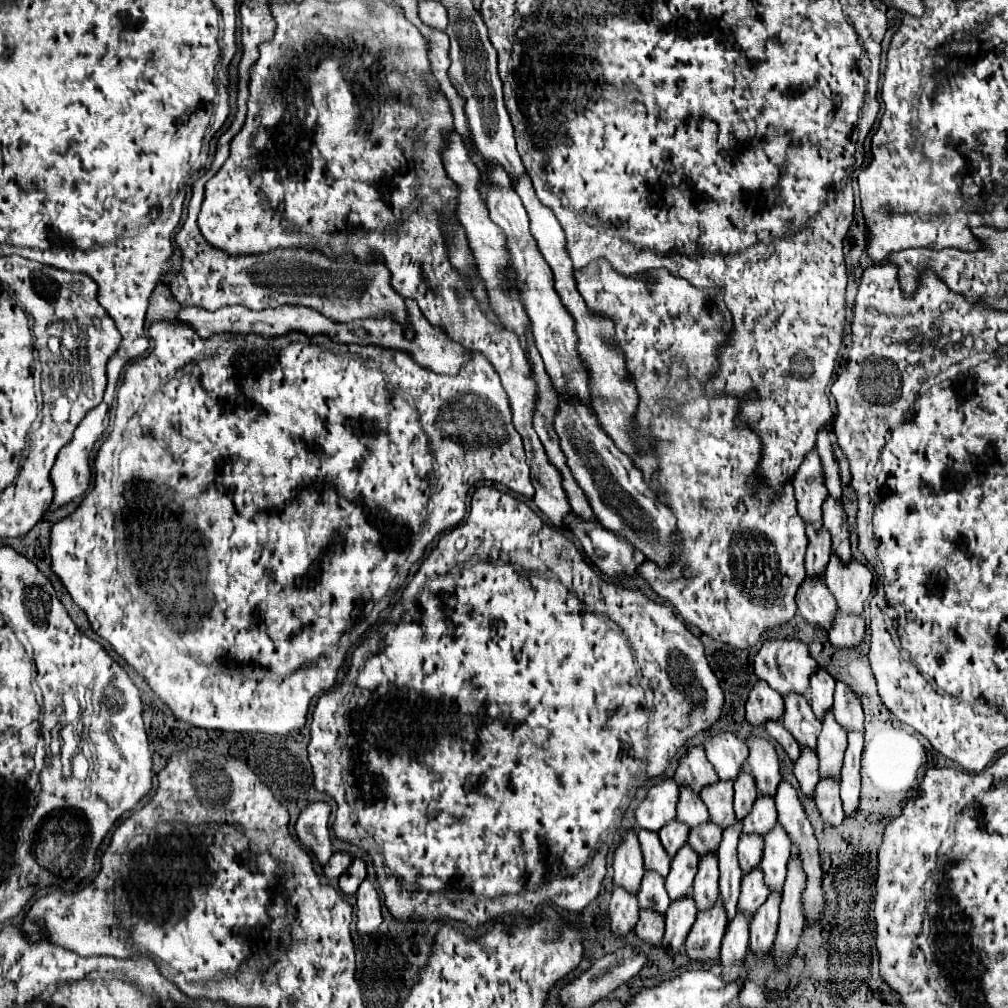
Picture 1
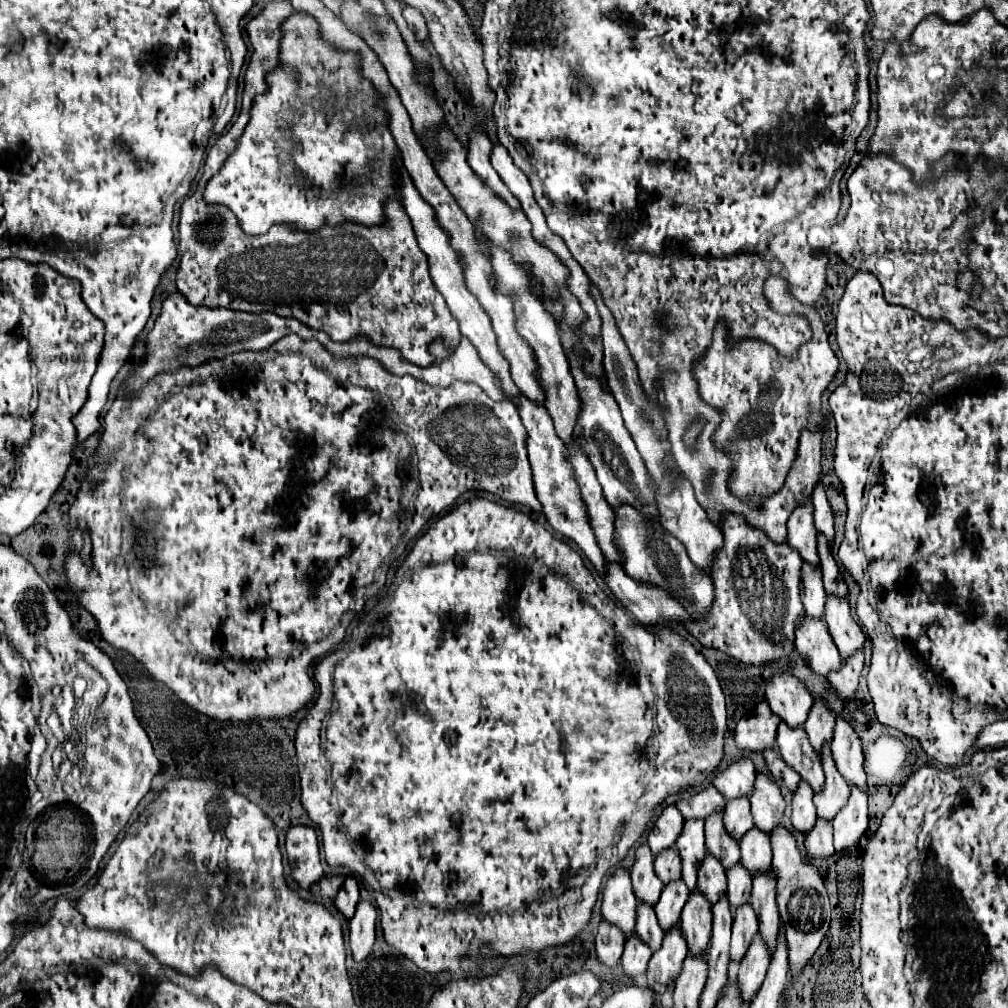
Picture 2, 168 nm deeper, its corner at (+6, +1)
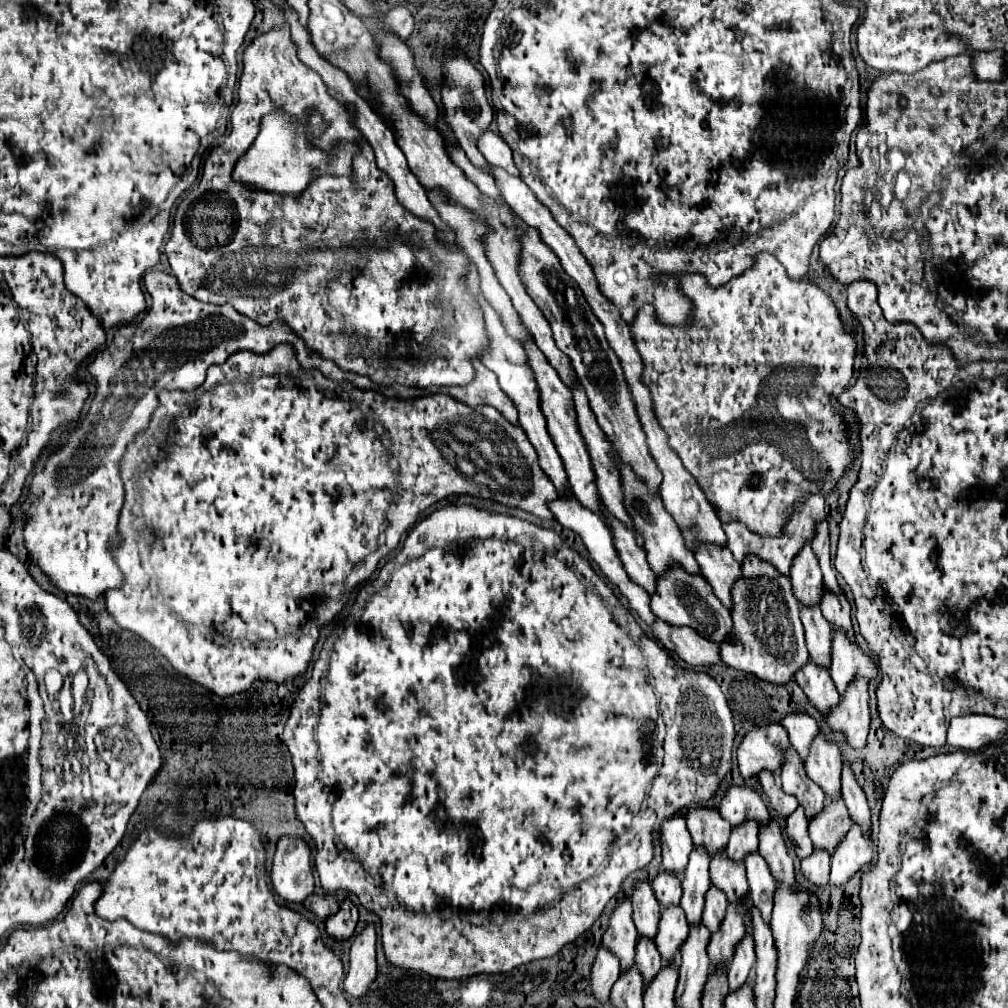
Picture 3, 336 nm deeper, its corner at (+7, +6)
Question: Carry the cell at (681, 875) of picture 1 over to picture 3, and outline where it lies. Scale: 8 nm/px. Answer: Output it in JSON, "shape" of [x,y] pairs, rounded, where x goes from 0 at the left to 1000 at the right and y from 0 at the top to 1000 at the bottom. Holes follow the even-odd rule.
{"shape":[[[666,899],[666,903],[658,903],[656,915],[654,915],[654,927],[650,931],[650,938],[658,950],[658,958],[668,956],[682,929],[684,929],[684,919],[682,919],[682,913],[678,911],[676,901]]]}

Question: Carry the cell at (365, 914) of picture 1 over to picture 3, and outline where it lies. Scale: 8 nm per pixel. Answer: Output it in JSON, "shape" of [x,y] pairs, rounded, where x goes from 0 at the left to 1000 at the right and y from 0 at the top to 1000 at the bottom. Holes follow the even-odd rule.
{"shape":[[[366,917],[358,923],[356,929],[352,929],[348,938],[348,958],[344,964],[344,970],[340,974],[342,984],[348,990],[360,990],[366,986],[368,976],[374,970],[374,958],[372,958],[372,921]]]}

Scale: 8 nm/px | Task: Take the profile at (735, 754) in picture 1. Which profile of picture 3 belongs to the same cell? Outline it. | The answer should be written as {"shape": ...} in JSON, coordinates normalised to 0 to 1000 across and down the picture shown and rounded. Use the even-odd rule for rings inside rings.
{"shape":[[[741,778],[737,780],[723,780],[713,808],[729,821],[741,813],[749,813],[753,819],[759,819],[765,813],[765,808],[757,796],[757,792]]]}

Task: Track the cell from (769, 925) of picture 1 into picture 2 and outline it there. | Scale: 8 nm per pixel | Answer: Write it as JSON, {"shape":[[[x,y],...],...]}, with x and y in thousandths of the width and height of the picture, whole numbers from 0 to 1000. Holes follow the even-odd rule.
{"shape":[[[750,928],[738,947],[738,951],[734,953],[734,963],[732,963],[732,975],[740,993],[740,999],[746,991],[746,987],[752,983],[754,975],[758,973],[760,961],[762,961],[762,938],[756,932],[756,928]]]}

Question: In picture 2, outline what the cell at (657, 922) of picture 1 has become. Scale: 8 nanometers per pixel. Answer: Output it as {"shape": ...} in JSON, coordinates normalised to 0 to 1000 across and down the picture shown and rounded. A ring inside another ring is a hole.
{"shape":[[[629,924],[623,930],[621,938],[619,938],[619,945],[617,945],[615,955],[617,955],[617,959],[619,959],[619,963],[621,963],[623,969],[633,969],[633,967],[641,965],[641,959],[643,959],[645,949],[647,949],[645,939]]]}

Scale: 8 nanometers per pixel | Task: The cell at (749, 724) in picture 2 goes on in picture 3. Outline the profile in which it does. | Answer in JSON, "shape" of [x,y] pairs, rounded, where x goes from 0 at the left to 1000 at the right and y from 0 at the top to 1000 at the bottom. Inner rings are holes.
{"shape":[[[757,720],[745,724],[733,740],[731,754],[733,754],[733,766],[739,776],[745,772],[751,772],[755,764],[765,764],[767,768],[773,768],[779,758],[779,746],[783,742],[781,724],[777,720]]]}

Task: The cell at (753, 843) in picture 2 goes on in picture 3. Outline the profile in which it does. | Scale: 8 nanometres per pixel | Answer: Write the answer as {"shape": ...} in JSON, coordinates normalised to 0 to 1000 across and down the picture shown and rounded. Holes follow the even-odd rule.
{"shape":[[[745,847],[745,851],[739,851],[739,859],[741,859],[741,873],[743,873],[743,891],[763,919],[771,875],[769,871],[765,871],[765,865],[761,863],[761,855],[757,855],[755,847]]]}

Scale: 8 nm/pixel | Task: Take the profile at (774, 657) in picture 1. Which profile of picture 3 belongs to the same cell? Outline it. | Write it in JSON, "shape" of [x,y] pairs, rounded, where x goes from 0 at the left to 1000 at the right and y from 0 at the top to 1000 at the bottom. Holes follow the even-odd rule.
{"shape":[[[785,708],[785,710],[777,712],[775,718],[783,728],[785,740],[789,742],[793,752],[799,756],[803,750],[803,740],[807,738],[809,730],[813,728],[811,716],[803,708]]]}

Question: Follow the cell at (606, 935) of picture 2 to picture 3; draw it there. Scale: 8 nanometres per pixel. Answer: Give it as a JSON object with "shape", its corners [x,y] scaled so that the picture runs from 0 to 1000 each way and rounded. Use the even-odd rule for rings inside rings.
{"shape":[[[594,938],[594,946],[586,962],[586,986],[600,996],[604,992],[606,978],[610,976],[612,970],[614,970],[614,954],[610,954],[610,948],[606,944]]]}

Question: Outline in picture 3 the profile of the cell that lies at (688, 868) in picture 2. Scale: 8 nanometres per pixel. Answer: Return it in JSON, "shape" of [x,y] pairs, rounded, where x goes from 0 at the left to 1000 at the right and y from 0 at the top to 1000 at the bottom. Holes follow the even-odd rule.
{"shape":[[[688,843],[682,863],[678,867],[678,891],[676,901],[682,909],[684,919],[695,917],[695,907],[699,899],[699,887],[703,883],[703,851],[697,843]]]}

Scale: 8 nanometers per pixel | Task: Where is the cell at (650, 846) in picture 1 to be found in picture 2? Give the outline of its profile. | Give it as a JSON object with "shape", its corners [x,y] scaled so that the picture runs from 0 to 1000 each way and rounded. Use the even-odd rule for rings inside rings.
{"shape":[[[637,836],[631,840],[631,854],[629,854],[625,866],[627,866],[627,878],[631,884],[631,892],[633,894],[639,892],[649,898],[659,882],[659,876],[655,874],[655,870],[649,864],[649,848],[647,848],[643,836]]]}

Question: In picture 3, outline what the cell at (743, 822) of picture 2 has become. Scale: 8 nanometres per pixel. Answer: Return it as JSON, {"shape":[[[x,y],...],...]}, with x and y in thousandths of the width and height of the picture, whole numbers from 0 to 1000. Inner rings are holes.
{"shape":[[[741,815],[737,819],[727,821],[723,837],[721,837],[721,849],[727,855],[735,855],[741,847],[749,847],[753,841],[753,821],[749,819],[749,815]]]}

